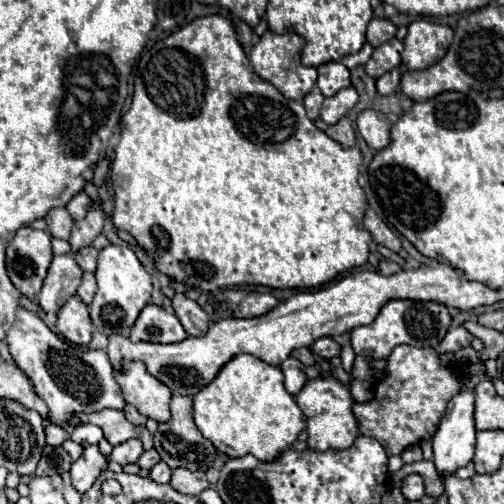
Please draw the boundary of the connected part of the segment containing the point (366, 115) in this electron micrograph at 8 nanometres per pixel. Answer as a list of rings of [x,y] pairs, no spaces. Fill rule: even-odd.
[[[363,110],[357,118],[357,130],[373,150],[383,150],[389,144],[389,120],[379,110]]]

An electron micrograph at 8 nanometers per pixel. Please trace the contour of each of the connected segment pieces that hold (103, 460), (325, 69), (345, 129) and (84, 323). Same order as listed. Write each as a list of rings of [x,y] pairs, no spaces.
[[[87,446],[83,456],[73,462],[71,466],[71,480],[73,486],[83,494],[87,492],[93,482],[107,470],[107,456],[99,452],[99,446]]]
[[[327,62],[327,64],[321,64],[317,68],[319,72],[319,80],[317,80],[317,86],[321,90],[321,94],[325,98],[333,96],[335,92],[351,86],[351,80],[349,80],[349,70],[341,64],[341,62]]]
[[[343,116],[337,124],[329,126],[329,128],[325,130],[325,134],[331,136],[335,142],[339,142],[339,144],[345,146],[345,148],[355,146],[355,130],[353,130],[353,124],[351,124],[351,120],[349,120],[347,116]]]
[[[71,296],[57,314],[57,332],[67,340],[87,346],[91,340],[93,324],[89,318],[89,308],[79,300],[79,296]]]

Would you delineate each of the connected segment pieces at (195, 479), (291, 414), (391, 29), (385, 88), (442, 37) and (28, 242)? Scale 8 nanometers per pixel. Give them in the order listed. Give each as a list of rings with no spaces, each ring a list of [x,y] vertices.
[[[187,468],[173,470],[173,478],[169,482],[181,494],[199,494],[209,486],[205,472],[191,472]]]
[[[251,354],[229,360],[217,378],[193,398],[193,416],[201,434],[229,458],[253,454],[257,460],[277,460],[293,446],[299,432],[307,426],[305,414],[295,398],[285,390],[283,372]]]
[[[373,18],[367,26],[367,40],[377,48],[379,44],[391,40],[397,32],[397,26],[387,18]]]
[[[397,66],[391,72],[383,74],[377,80],[377,90],[379,90],[379,94],[393,94],[393,92],[397,92],[399,82],[401,82],[401,66]]]
[[[427,20],[409,24],[409,32],[403,40],[405,50],[401,54],[407,70],[423,70],[437,64],[451,46],[453,30]]]
[[[25,226],[7,244],[9,278],[13,286],[27,298],[35,298],[39,294],[51,260],[53,252],[49,232]]]

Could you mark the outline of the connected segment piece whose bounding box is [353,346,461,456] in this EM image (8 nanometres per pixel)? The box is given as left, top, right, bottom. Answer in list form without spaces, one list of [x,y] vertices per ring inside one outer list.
[[[397,346],[387,358],[385,372],[387,378],[375,386],[373,400],[369,404],[355,402],[353,412],[359,420],[359,432],[379,440],[385,446],[387,456],[393,456],[435,432],[447,402],[461,390],[461,380],[455,376],[453,368],[443,368],[439,364],[439,356],[433,348]]]

